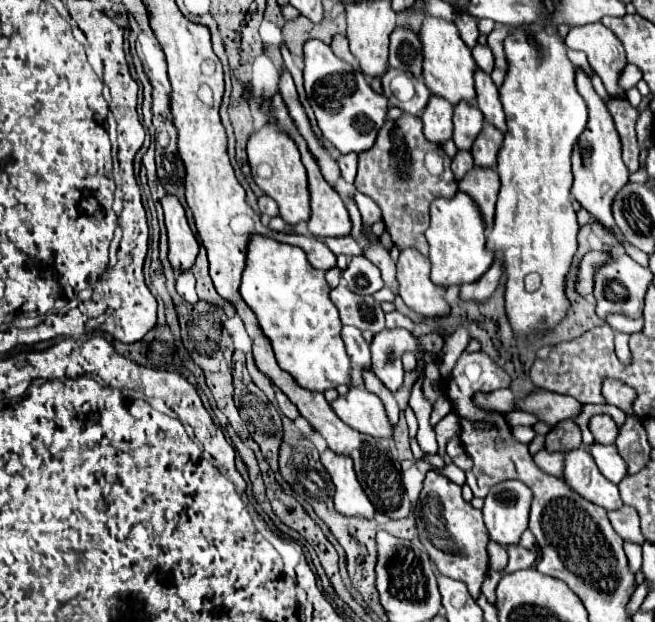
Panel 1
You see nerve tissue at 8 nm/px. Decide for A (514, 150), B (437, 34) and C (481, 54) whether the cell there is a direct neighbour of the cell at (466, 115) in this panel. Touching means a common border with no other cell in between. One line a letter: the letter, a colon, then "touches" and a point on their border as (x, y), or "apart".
A: apart
B: touches (465, 101)
C: apart

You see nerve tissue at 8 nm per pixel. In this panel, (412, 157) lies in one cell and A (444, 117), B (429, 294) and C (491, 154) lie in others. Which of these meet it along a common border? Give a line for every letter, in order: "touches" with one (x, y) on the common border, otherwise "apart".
A: touches (425, 134)
B: touches (417, 251)
C: apart

